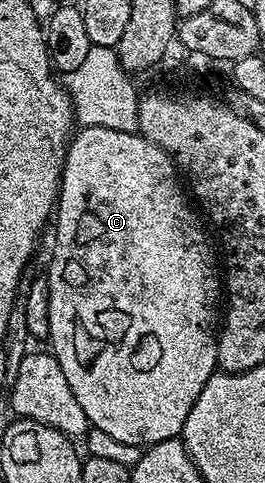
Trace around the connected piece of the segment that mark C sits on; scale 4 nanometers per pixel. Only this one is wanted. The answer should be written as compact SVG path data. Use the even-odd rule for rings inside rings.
M108 127L79 128L66 146L66 162L62 168L62 185L58 188L56 220L53 222L55 249L50 257L50 273L45 274L50 320L48 344L51 345L49 348L54 358L60 363L60 371L64 371L64 379L68 379L68 387L72 387L72 395L76 395L80 408L93 428L104 431L104 435L112 435L112 439L120 443L139 447L175 440L181 434L184 423L188 419L188 411L192 411L192 403L200 399L200 391L204 391L204 383L208 383L208 379L218 369L216 322L219 320L220 313L214 308L217 305L219 308L220 290L223 288L224 281L220 276L220 265L218 269L218 261L210 250L210 241L202 230L203 222L187 190L183 186L183 190L178 186L178 177L180 181L180 173L174 160L163 149L156 147L156 143L152 143L139 132L108 131Z

